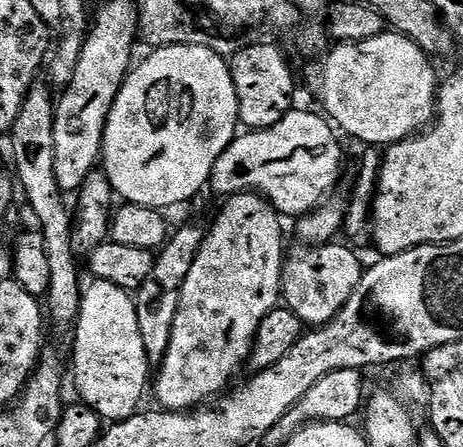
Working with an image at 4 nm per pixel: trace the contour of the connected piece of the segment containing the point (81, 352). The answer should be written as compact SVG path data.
M94 278L84 288L80 314L74 326L71 379L76 396L91 406L102 420L126 421L140 410L141 399L151 379L151 362L139 332L137 304L126 289Z

